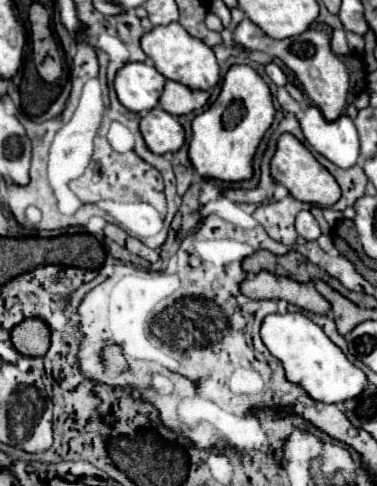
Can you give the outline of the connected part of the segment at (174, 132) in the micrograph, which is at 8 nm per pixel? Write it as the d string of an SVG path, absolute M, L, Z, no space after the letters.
M155 106L141 118L141 134L147 148L155 154L177 152L185 144L183 126L161 106Z

